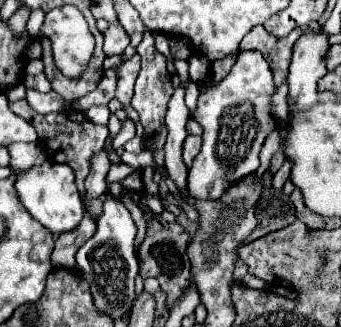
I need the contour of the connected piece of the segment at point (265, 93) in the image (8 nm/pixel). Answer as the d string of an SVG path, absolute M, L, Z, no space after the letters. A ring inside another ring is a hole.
M257 50L241 52L231 72L219 84L209 84L207 88L201 88L193 120L203 128L203 146L193 160L187 178L187 188L193 198L215 200L233 182L259 168L259 150L265 138L275 130L275 118L271 112L275 90L277 88L273 82L271 66ZM229 108L233 108L233 118L223 118Z

